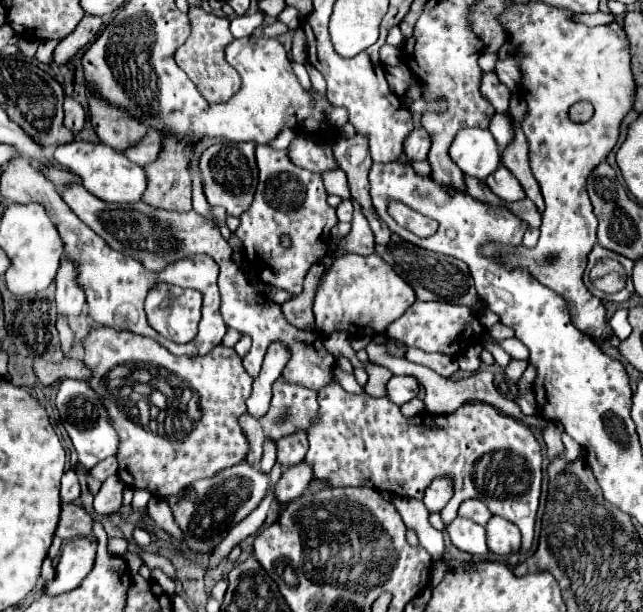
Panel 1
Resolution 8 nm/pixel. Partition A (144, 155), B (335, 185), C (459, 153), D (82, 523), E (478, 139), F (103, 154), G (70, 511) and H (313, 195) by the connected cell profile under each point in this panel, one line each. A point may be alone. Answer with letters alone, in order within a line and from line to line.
A
B
C E
D G
F
H

